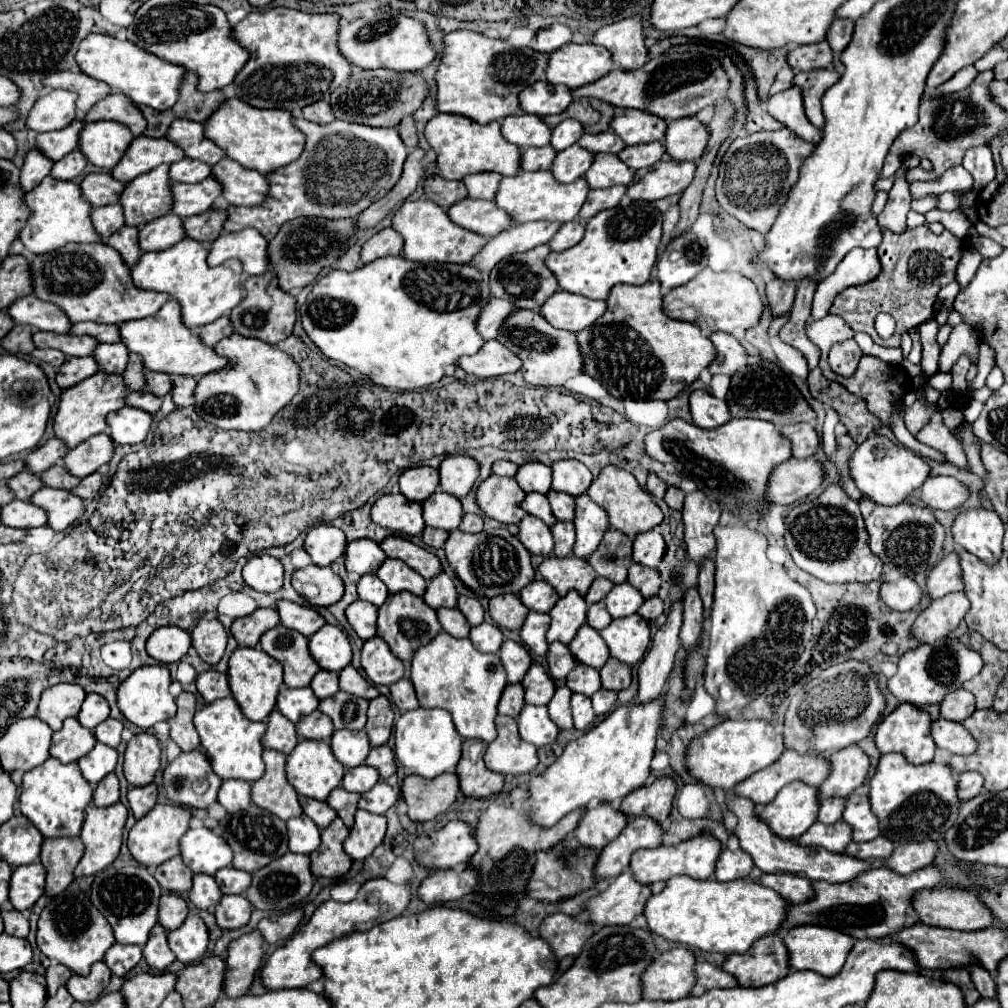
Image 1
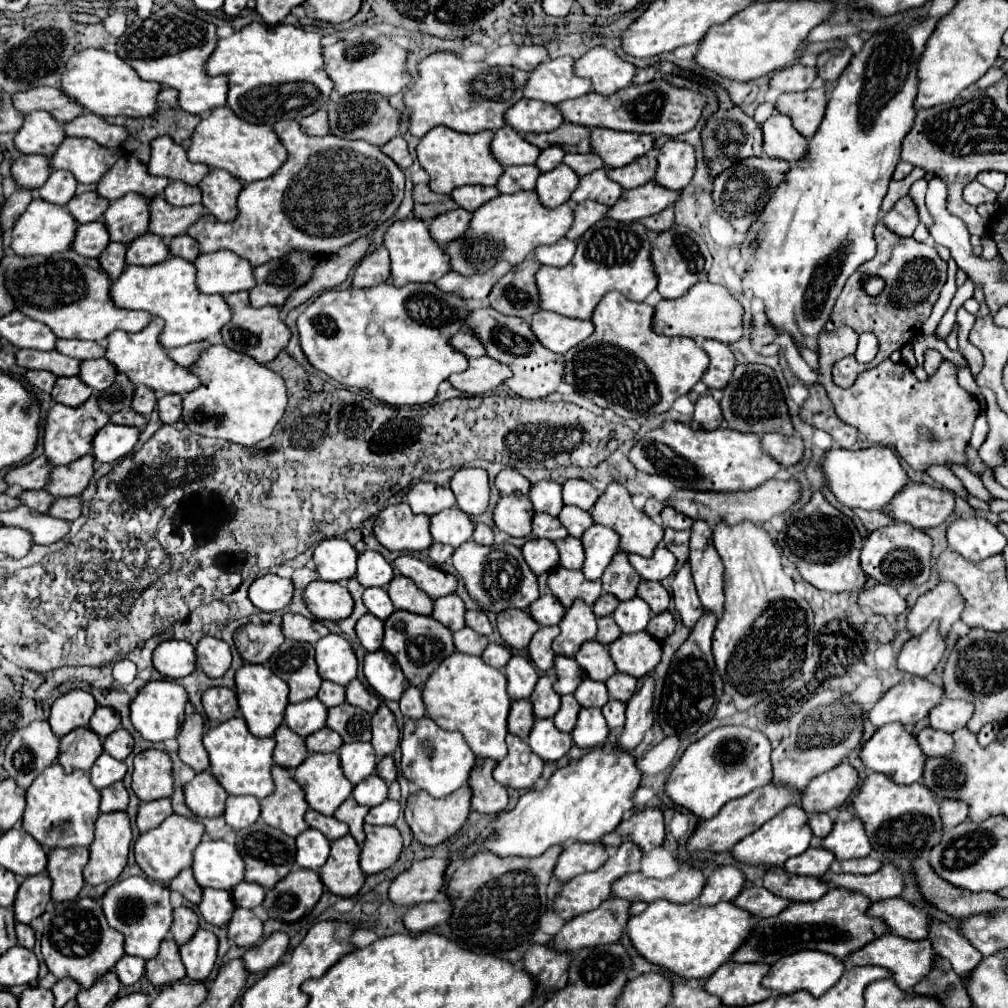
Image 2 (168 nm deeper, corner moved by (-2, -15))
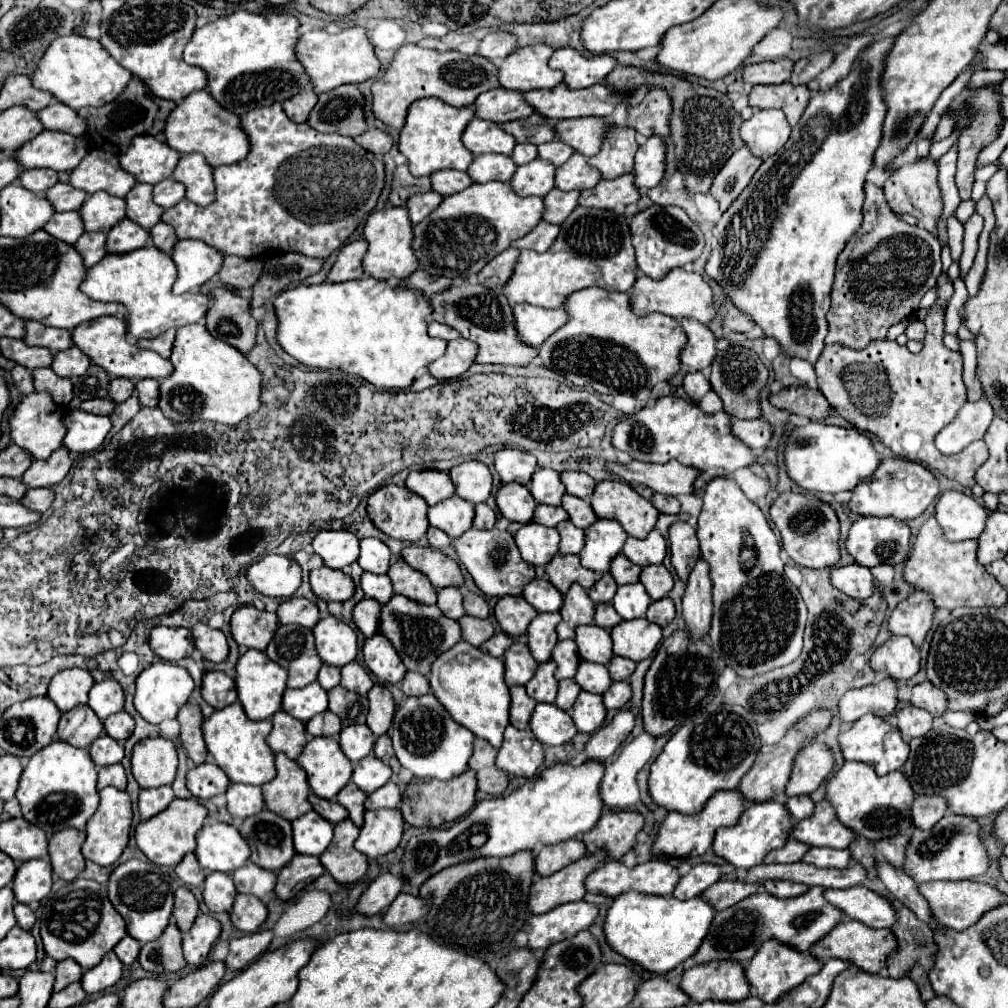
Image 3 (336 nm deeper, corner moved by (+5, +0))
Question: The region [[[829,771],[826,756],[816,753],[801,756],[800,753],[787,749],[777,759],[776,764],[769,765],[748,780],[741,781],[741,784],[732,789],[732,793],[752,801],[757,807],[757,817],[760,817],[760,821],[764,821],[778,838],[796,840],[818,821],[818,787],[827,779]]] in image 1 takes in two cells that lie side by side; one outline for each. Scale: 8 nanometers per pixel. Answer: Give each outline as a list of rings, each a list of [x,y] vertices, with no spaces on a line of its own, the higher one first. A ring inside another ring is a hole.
[[[791,749],[785,750],[777,759],[776,764],[769,765],[768,768],[753,774],[748,780],[741,781],[732,793],[737,797],[746,798],[752,801],[756,807],[762,807],[771,803],[785,786],[802,781],[802,784],[818,788],[829,774],[829,762],[826,756],[811,753],[811,755],[801,756],[800,753],[792,752]]]
[[[798,781],[781,789],[771,803],[757,807],[756,815],[778,838],[796,840],[818,821],[819,804],[818,788]]]

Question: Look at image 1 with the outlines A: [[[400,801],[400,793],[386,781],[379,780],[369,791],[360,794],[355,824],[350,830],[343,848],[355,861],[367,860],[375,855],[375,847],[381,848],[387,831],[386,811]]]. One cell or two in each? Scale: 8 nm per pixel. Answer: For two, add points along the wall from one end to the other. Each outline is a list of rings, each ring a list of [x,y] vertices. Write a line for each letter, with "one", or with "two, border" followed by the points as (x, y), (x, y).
A: two, border (358, 809), (371, 812), (384, 814)

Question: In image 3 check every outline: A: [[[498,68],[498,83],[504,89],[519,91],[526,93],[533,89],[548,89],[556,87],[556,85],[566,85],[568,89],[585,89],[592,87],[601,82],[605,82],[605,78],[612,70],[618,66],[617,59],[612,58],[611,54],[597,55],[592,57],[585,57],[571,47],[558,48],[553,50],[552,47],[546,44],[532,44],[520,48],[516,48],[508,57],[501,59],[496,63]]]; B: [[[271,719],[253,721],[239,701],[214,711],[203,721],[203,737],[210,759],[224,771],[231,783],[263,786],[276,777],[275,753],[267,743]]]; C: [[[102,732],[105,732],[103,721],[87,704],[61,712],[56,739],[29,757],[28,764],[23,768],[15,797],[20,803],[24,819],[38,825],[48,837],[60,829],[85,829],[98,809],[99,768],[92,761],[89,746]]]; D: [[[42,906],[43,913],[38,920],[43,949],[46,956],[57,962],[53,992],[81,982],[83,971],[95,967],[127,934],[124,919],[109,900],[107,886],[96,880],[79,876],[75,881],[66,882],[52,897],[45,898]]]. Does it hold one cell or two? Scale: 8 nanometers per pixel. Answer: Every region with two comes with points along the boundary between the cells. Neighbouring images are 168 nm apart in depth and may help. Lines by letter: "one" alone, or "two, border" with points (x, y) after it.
A: two, border (553, 50), (547, 60), (547, 64), (562, 73), (563, 82)
B: one
C: two, border (56, 739), (75, 746), (88, 748)
D: two, border (57, 962), (69, 957), (83, 970)

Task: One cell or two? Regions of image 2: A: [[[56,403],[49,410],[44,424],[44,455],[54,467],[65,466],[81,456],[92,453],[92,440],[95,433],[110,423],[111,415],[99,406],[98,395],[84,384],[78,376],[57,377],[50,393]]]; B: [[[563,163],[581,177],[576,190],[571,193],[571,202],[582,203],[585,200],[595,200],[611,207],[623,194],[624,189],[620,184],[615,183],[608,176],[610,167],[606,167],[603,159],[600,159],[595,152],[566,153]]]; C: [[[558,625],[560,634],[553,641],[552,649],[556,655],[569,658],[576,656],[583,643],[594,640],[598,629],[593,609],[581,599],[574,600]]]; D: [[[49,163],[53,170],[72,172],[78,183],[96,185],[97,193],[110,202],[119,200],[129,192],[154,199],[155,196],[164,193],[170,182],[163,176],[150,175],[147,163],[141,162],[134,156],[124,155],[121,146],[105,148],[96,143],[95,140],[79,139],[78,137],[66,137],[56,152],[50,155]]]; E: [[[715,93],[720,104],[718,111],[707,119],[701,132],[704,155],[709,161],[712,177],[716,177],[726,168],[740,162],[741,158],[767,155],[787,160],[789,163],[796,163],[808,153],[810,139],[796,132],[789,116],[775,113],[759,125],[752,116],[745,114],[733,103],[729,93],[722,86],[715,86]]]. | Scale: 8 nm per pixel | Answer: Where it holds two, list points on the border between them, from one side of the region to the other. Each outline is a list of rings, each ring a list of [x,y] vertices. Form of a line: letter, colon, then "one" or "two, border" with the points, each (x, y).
A: two, border (94, 394), (76, 407), (59, 402), (56, 403)
B: two, border (607, 171), (604, 168), (594, 169), (581, 177)
C: one
D: two, border (123, 155), (116, 160), (96, 185)
E: two, border (761, 125), (762, 148), (765, 154)

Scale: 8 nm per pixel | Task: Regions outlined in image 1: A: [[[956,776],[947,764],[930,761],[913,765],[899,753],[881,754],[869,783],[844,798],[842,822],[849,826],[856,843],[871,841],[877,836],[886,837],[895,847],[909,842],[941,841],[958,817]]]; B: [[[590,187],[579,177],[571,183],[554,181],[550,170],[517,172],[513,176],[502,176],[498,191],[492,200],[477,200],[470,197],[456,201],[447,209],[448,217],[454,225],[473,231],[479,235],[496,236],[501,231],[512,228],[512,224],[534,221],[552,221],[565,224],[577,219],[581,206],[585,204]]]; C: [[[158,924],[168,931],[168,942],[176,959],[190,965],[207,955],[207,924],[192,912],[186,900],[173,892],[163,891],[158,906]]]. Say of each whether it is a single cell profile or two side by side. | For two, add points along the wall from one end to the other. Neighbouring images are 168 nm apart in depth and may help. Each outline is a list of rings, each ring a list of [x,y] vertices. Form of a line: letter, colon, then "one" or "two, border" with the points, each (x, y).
A: two, border (868, 784), (867, 798), (869, 807), (876, 818), (880, 835)
B: two, border (492, 199), (502, 211), (513, 223)
C: two, border (192, 912), (177, 928), (168, 932)

